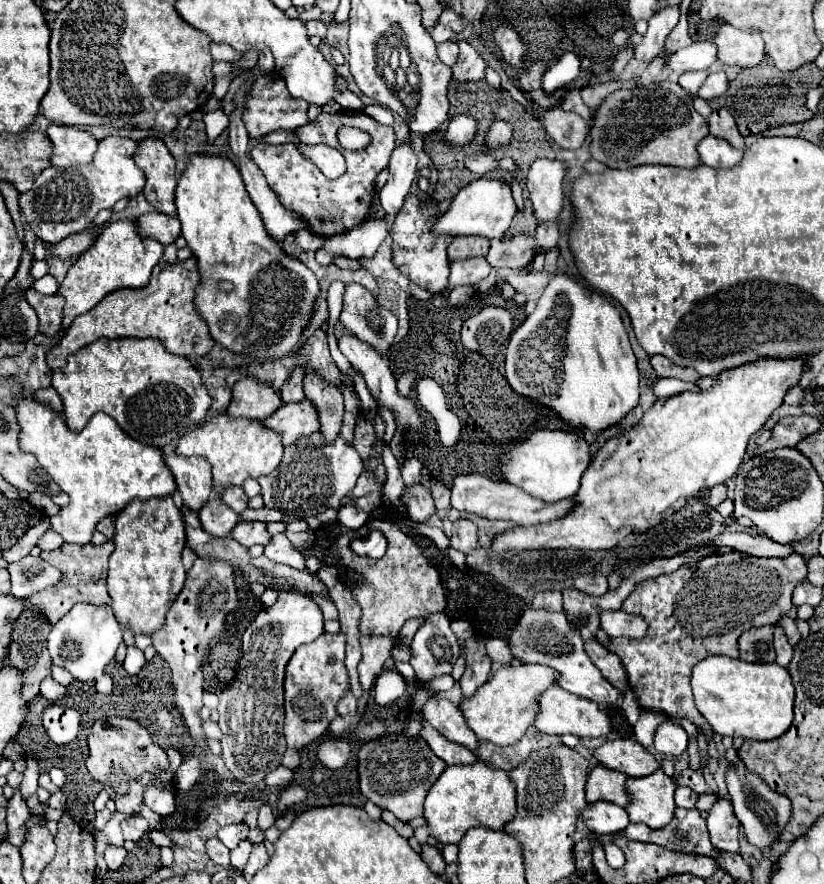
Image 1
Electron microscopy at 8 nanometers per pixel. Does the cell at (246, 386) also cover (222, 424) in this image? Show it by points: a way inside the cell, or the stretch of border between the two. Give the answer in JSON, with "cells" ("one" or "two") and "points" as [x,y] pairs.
{"cells":"two","points":[[226,412],[231,417],[234,418],[256,419],[263,422]]}

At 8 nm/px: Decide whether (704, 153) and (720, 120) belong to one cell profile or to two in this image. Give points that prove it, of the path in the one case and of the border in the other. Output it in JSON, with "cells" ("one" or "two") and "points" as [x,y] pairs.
{"cells":"two","points":[[709,134],[725,139],[735,149],[740,149],[744,152]]}

